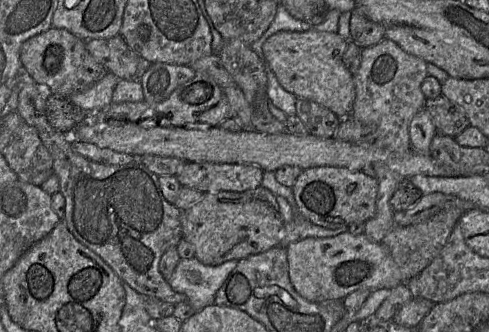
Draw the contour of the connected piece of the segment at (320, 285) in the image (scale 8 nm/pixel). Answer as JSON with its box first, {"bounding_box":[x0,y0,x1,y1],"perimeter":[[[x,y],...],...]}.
{"bounding_box":[285,232,403,302],"perimeter":[[[344,232],[332,237],[307,237],[287,244],[285,249],[291,284],[310,302],[343,300],[357,290],[391,290],[403,283],[401,273],[384,245],[371,241],[364,234]]]}

